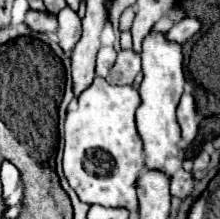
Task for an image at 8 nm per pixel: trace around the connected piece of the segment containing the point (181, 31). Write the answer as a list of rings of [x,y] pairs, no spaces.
[[[186,17],[184,21],[180,21],[178,25],[174,25],[168,33],[168,37],[172,41],[178,41],[178,43],[184,43],[186,39],[190,39],[192,35],[196,35],[198,31],[202,29],[202,23],[196,19],[196,17]]]

